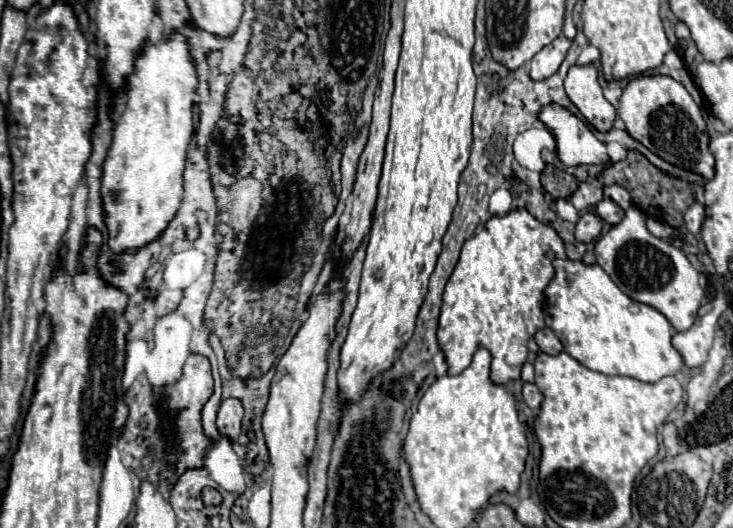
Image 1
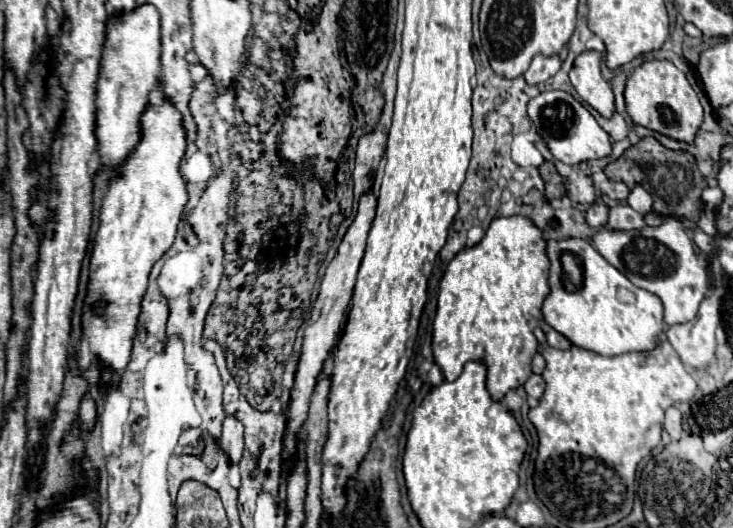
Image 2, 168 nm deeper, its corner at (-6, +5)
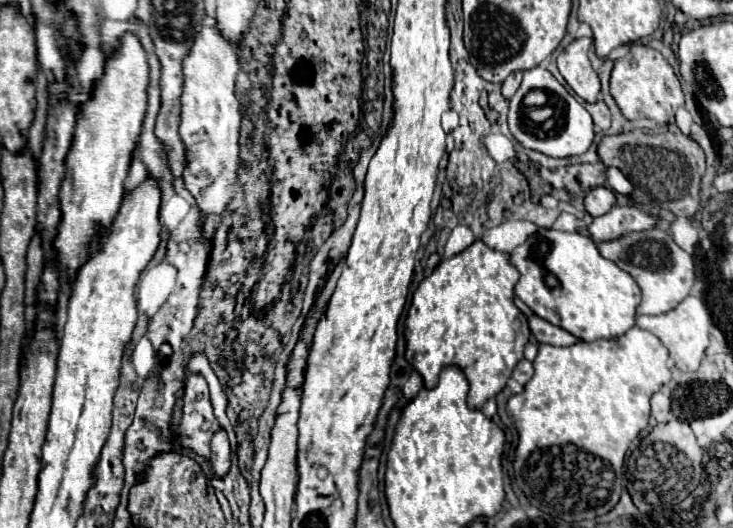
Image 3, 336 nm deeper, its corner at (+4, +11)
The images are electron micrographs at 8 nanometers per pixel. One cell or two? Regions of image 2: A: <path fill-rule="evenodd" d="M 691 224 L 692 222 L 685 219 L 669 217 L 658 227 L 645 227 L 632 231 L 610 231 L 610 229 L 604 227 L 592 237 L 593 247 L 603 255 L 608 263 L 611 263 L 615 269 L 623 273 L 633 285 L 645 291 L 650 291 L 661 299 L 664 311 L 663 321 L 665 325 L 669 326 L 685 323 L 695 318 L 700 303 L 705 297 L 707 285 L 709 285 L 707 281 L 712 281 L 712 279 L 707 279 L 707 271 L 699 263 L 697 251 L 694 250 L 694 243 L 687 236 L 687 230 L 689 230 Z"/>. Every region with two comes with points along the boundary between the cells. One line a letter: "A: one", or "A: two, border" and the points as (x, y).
A: one

